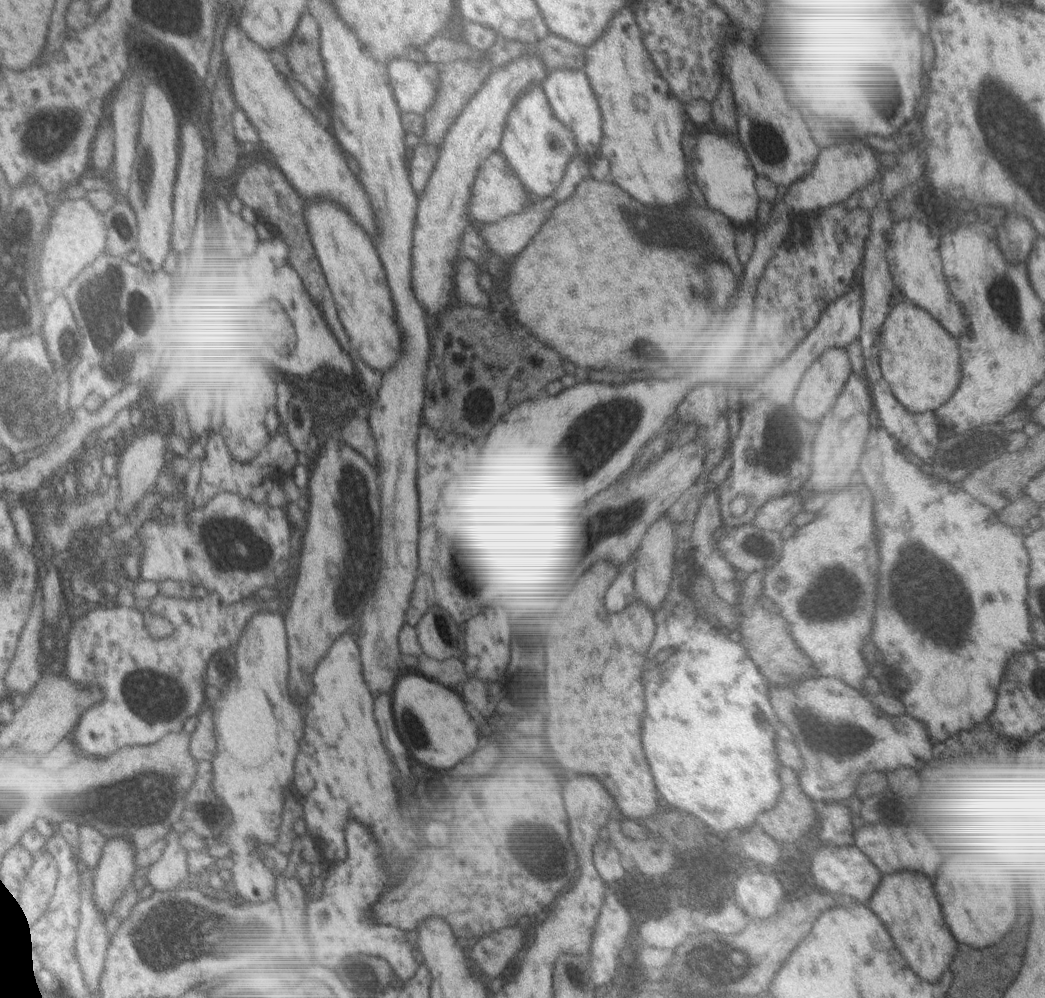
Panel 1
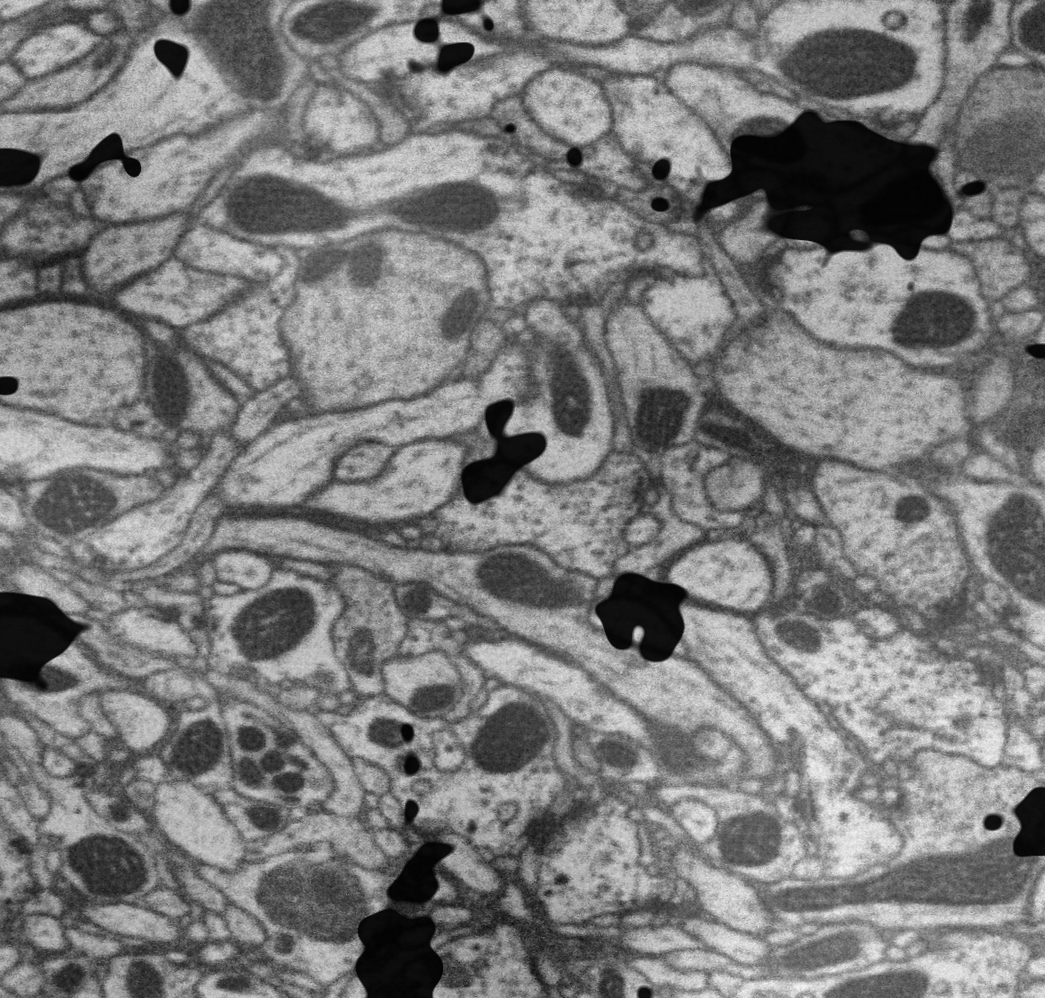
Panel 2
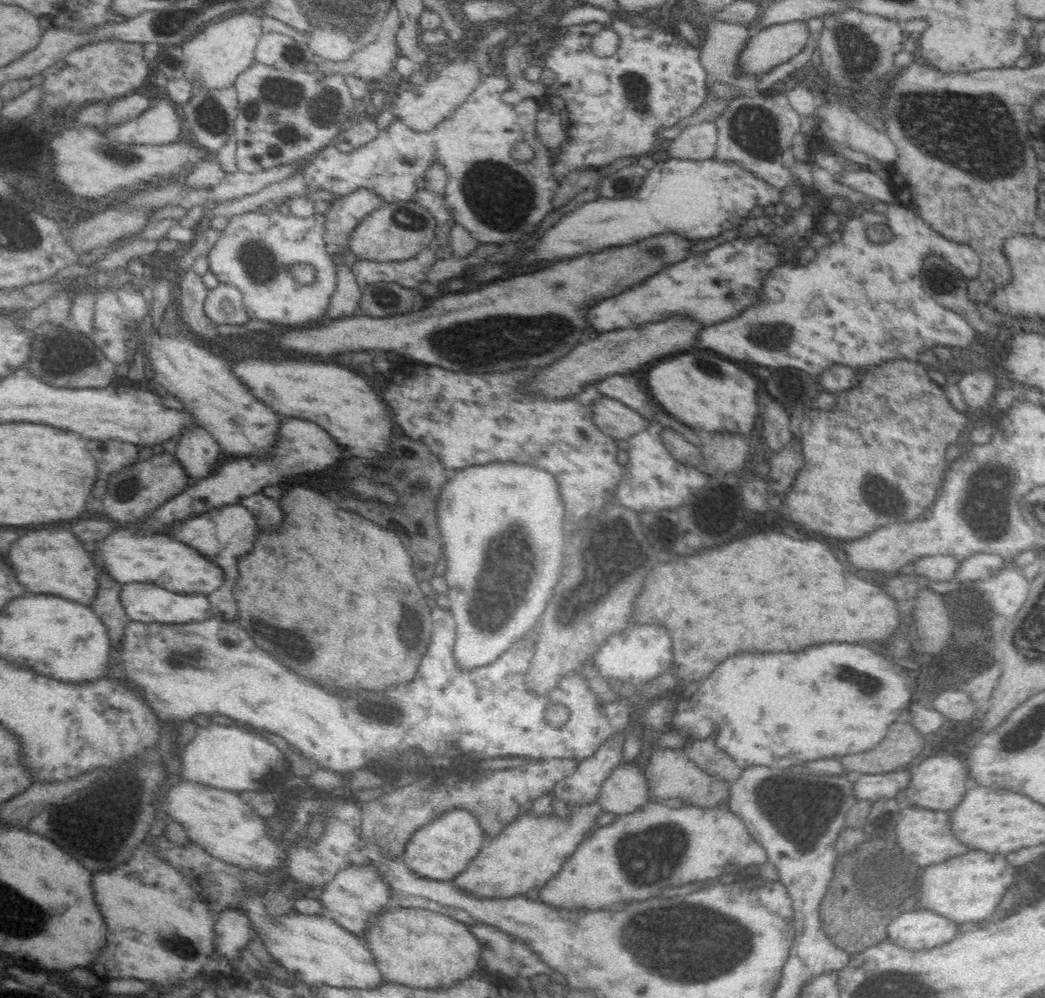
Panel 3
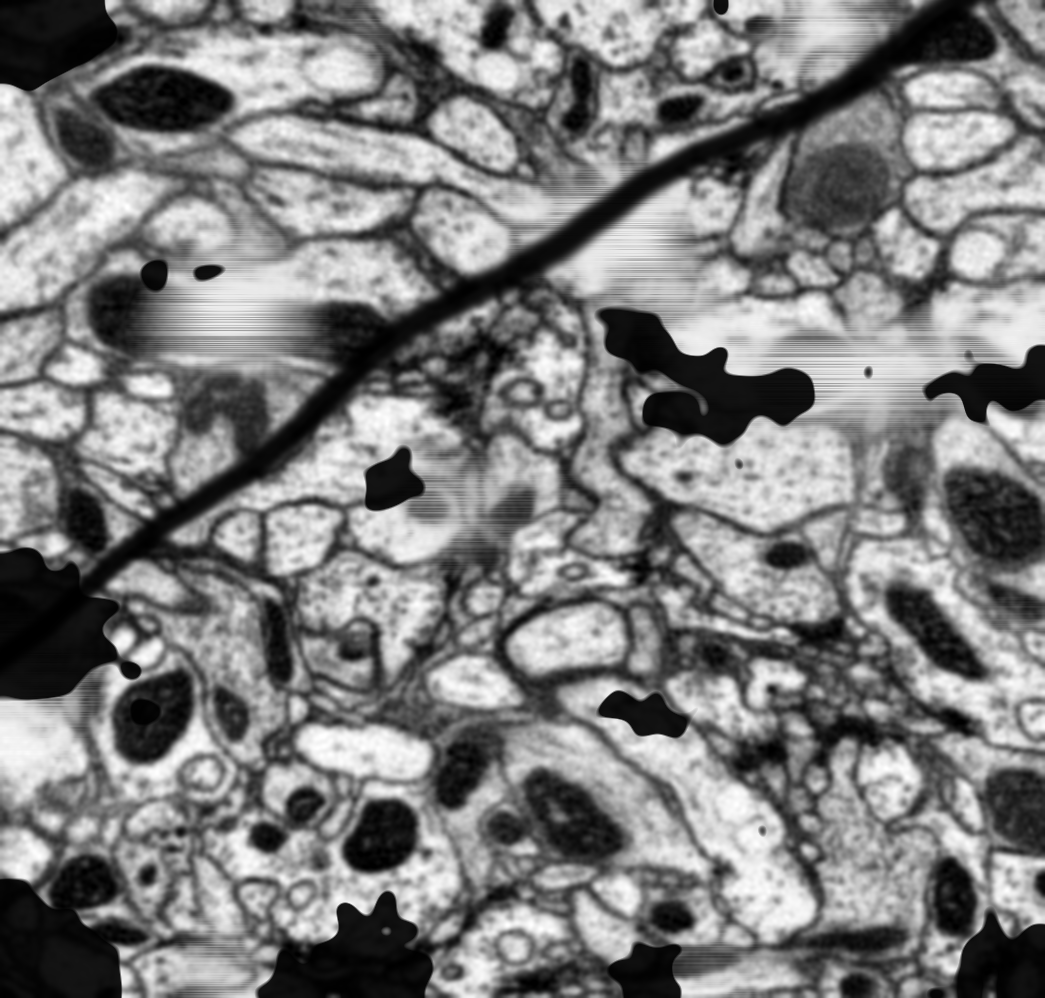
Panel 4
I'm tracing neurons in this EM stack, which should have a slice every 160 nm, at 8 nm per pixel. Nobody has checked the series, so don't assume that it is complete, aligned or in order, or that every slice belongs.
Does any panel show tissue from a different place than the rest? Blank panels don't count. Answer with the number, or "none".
none

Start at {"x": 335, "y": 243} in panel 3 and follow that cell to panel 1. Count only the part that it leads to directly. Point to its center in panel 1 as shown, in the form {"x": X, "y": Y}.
{"x": 197, "y": 404}

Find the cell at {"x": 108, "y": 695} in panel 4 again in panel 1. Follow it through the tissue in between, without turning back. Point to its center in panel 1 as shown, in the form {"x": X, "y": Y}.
{"x": 270, "y": 273}

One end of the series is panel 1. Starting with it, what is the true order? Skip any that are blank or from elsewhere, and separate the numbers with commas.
1, 3, 2, 4

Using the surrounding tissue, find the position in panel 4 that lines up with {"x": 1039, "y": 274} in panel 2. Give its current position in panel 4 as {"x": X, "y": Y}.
{"x": 900, "y": 311}

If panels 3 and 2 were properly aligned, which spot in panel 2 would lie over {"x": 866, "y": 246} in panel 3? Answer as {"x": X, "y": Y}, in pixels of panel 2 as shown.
{"x": 887, "y": 745}

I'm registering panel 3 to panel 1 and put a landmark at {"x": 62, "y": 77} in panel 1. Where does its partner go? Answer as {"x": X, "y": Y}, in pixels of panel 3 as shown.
{"x": 65, "y": 75}

